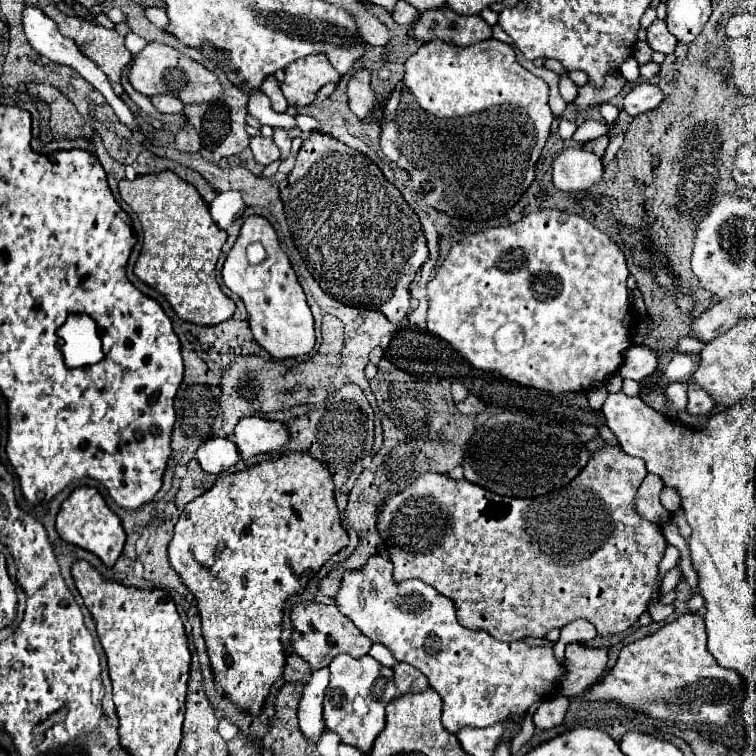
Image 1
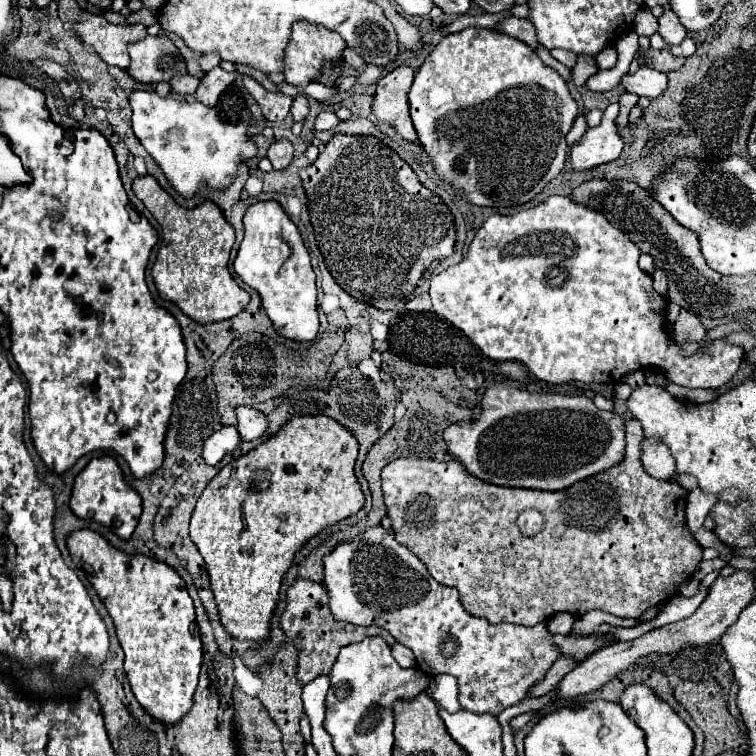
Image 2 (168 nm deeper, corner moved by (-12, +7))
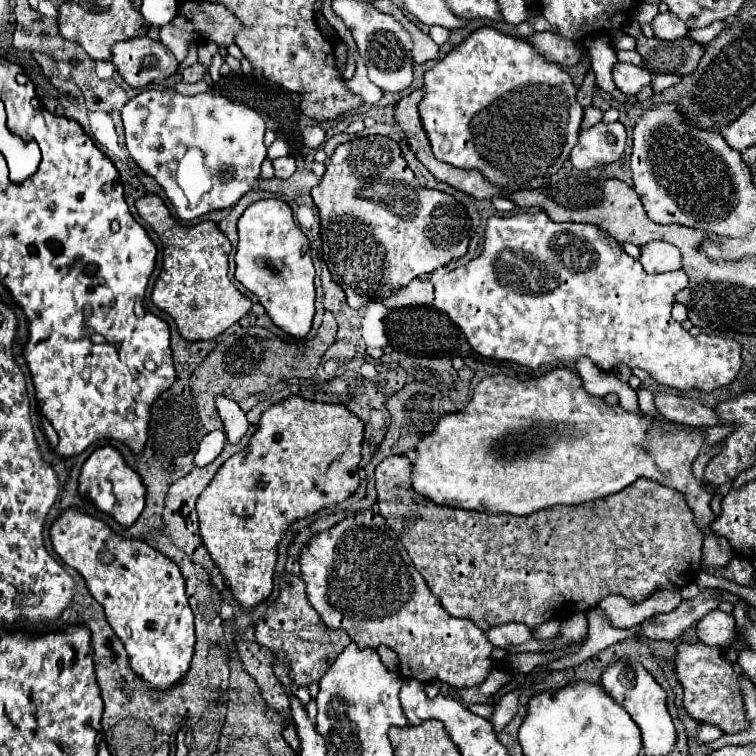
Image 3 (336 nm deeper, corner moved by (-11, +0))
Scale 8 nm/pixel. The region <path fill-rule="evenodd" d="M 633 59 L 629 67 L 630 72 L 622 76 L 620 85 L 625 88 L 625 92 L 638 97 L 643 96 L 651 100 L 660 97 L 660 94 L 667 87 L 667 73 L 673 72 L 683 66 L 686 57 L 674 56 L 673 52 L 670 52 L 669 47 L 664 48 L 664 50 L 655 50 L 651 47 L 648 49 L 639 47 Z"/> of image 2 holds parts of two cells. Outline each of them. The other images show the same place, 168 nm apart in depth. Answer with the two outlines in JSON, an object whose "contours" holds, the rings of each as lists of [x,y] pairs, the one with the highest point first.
{"contours":[[[[639,47],[633,59],[629,67],[630,73],[636,72],[641,67],[670,73],[683,66],[686,57],[674,56],[673,52],[670,52],[669,47],[664,48],[664,50],[655,50],[651,47],[648,49]]],[[[641,67],[636,72],[624,74],[620,85],[625,88],[625,92],[650,100],[656,99],[667,87],[667,73]]]]}

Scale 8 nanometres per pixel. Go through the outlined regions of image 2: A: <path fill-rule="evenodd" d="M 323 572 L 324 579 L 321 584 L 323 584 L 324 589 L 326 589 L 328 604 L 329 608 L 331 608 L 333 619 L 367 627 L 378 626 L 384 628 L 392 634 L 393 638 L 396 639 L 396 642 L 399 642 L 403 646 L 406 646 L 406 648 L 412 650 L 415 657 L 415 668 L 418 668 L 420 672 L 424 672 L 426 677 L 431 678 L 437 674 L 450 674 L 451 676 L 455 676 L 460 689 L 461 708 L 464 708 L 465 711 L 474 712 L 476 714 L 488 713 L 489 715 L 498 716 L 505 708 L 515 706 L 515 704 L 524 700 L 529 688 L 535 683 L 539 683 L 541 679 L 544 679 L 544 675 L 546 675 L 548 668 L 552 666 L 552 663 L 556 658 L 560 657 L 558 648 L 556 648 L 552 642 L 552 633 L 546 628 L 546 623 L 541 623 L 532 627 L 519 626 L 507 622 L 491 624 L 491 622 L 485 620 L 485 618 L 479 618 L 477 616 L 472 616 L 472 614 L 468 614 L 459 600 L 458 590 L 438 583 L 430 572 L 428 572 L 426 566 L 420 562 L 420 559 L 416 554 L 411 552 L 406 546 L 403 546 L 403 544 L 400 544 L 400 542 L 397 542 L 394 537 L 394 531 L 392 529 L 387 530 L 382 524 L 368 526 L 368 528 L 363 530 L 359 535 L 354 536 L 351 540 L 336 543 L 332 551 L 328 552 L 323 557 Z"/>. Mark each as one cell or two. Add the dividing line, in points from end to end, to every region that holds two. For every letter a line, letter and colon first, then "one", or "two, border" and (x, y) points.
A: one

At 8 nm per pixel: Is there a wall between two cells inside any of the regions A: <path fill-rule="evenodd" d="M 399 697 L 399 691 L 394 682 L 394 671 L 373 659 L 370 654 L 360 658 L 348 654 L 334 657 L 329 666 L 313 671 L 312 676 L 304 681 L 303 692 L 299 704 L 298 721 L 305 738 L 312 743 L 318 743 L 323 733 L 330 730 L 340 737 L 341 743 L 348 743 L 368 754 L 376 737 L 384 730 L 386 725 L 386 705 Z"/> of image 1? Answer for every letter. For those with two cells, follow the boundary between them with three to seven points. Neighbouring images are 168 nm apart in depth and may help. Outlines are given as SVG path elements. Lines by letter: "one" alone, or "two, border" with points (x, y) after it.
A: two, border (329, 666), (330, 676), (328, 684), (324, 689), (322, 701), (322, 717), (326, 729)

